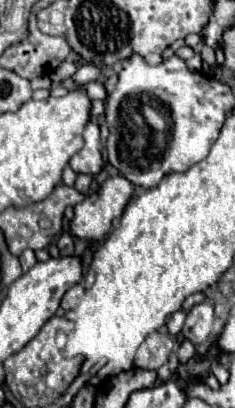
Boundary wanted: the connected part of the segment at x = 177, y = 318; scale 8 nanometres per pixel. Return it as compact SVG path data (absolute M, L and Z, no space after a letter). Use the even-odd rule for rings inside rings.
M178 310L178 312L174 312L172 316L170 316L170 320L168 320L168 334L170 336L176 336L180 330L182 330L182 324L184 324L184 318L186 318L186 314L182 312L182 310Z

